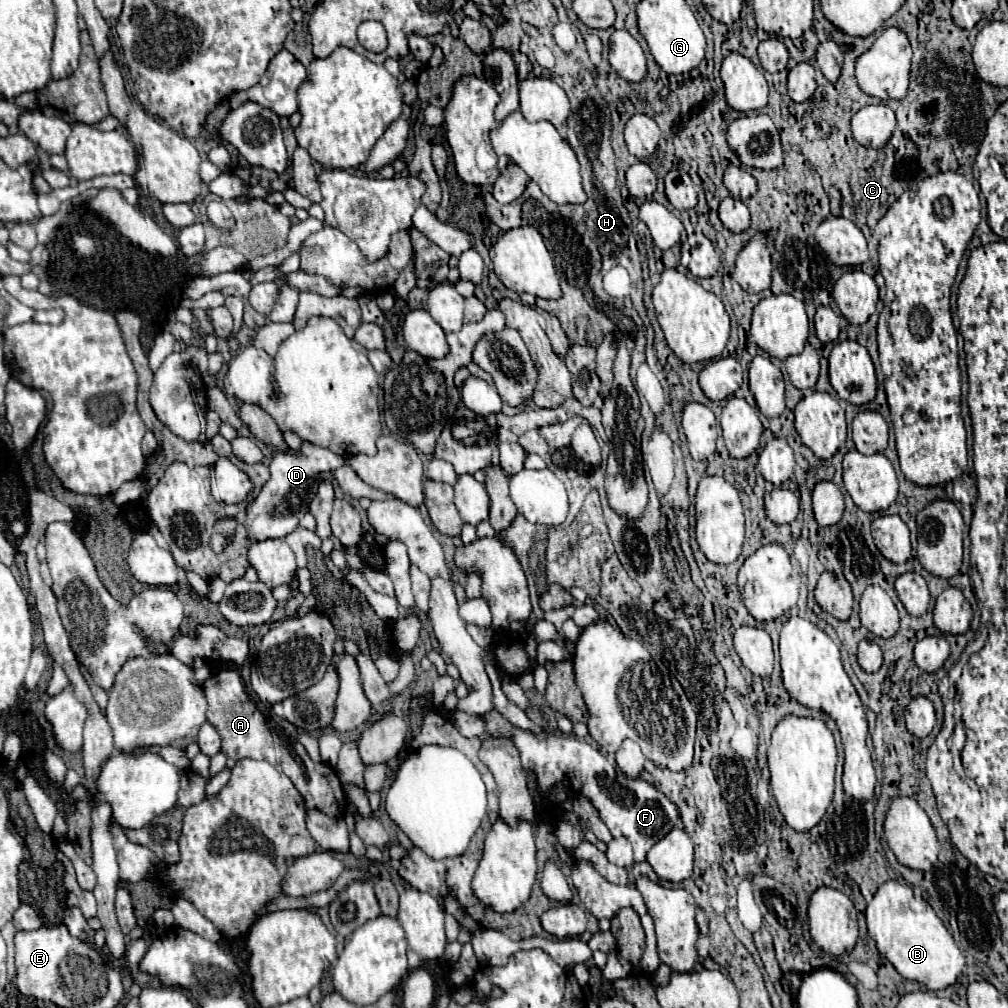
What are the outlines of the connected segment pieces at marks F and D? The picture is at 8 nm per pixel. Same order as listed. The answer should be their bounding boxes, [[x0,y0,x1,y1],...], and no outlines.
[[512,729,680,863],[248,443,344,539]]

